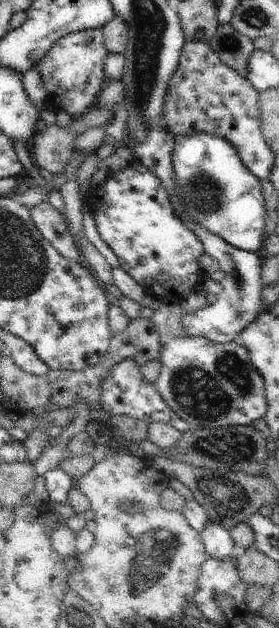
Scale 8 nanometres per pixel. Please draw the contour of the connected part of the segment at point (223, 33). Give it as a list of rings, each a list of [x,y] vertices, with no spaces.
[[[230,23],[219,24],[215,37],[209,41],[208,46],[226,66],[233,68],[241,77],[248,76],[248,61],[256,50],[255,46]]]

